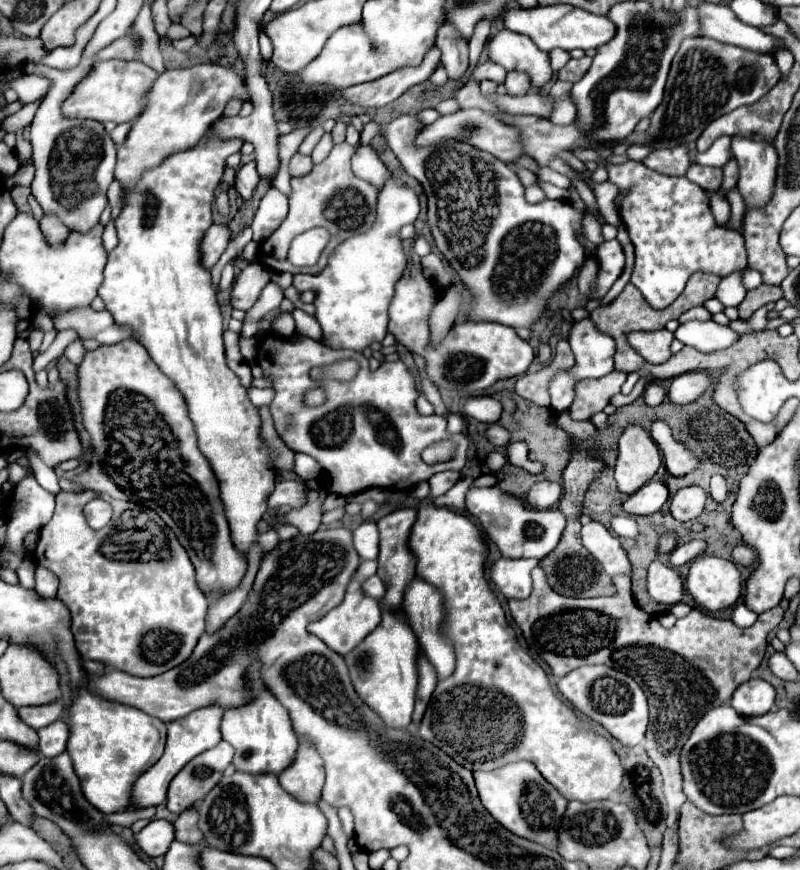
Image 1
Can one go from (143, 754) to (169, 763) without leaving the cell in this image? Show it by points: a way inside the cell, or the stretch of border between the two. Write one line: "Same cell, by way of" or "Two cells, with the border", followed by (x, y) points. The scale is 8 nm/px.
Two cells, with the border (132, 809), (134, 805), (132, 788), (135, 781), (145, 771), (148, 771), (163, 756), (163, 753)

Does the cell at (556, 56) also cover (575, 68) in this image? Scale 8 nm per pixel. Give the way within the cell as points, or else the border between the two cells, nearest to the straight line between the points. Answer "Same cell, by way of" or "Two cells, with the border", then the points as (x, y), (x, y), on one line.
Two cells, with the border (558, 72), (572, 58)

